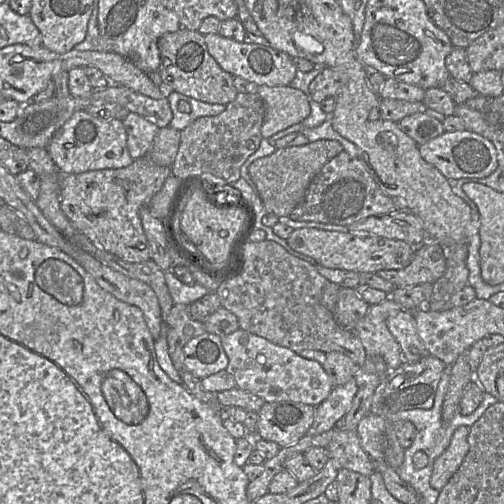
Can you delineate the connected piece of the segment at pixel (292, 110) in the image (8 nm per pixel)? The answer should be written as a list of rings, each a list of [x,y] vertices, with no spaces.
[[[261,85],[257,93],[265,103],[265,117],[261,127],[261,135],[265,139],[301,123],[310,114],[309,95],[289,85]]]

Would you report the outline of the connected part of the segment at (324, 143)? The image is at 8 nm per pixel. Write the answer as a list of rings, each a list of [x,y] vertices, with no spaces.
[[[317,140],[302,146],[288,146],[255,160],[249,166],[249,175],[255,184],[268,213],[278,217],[289,216],[304,199],[312,179],[333,157],[343,151],[336,140]]]

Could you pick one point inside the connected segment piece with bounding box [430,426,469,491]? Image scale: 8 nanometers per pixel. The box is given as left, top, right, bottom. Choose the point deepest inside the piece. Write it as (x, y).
(449, 461)

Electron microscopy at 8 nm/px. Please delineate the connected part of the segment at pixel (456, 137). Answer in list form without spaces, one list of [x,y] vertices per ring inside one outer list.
[[[453,131],[418,146],[421,157],[437,168],[448,180],[460,178],[484,178],[501,166],[500,149],[490,140],[469,131]]]

